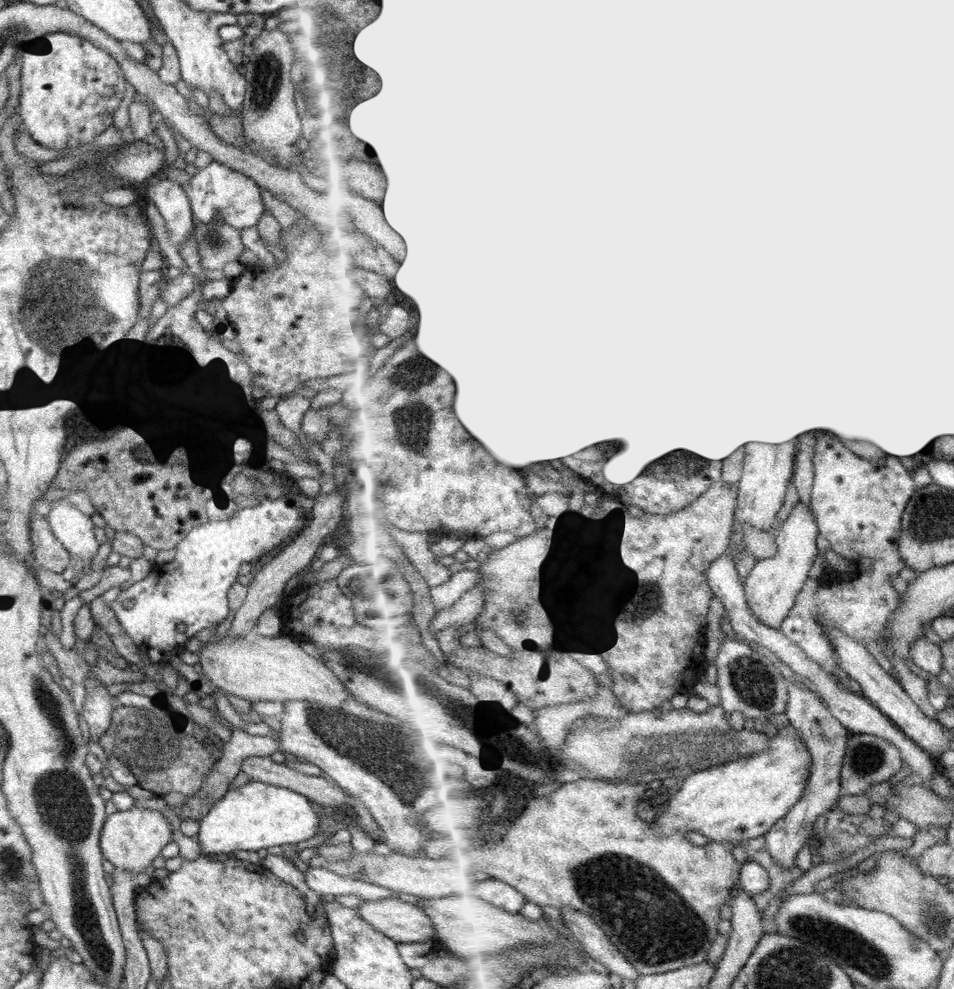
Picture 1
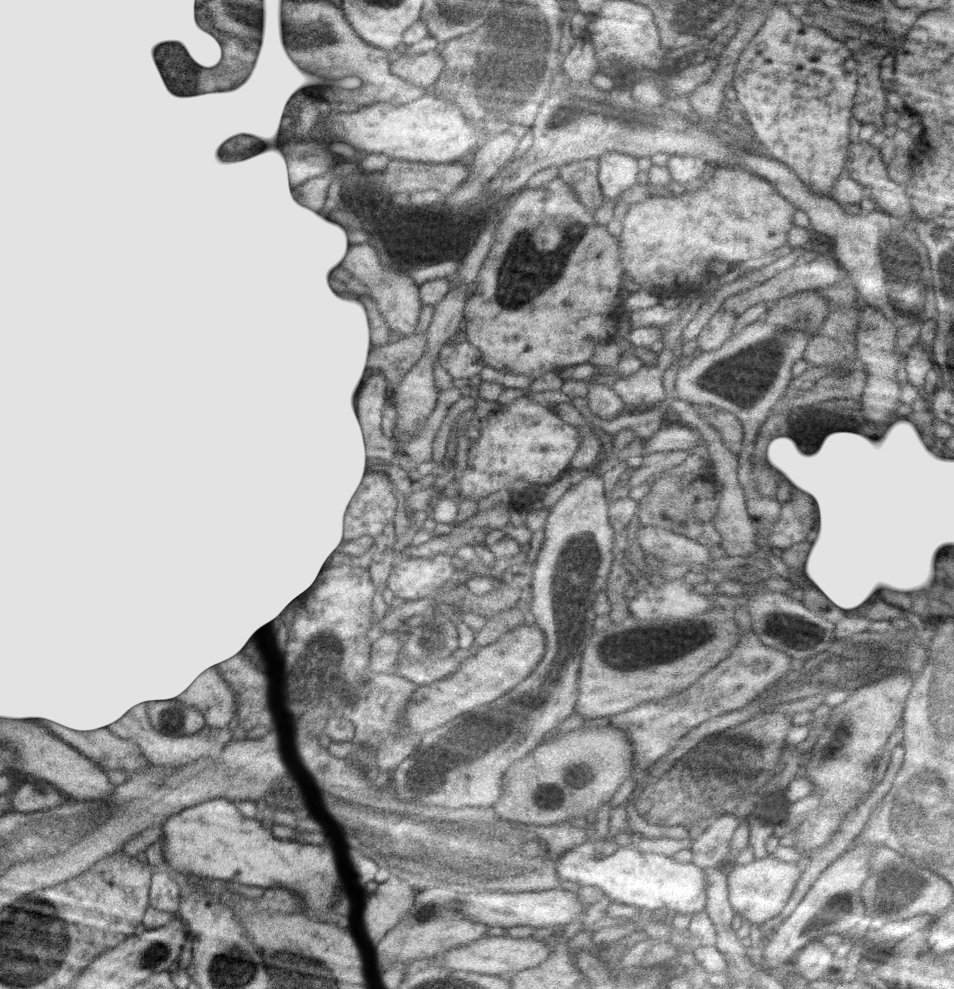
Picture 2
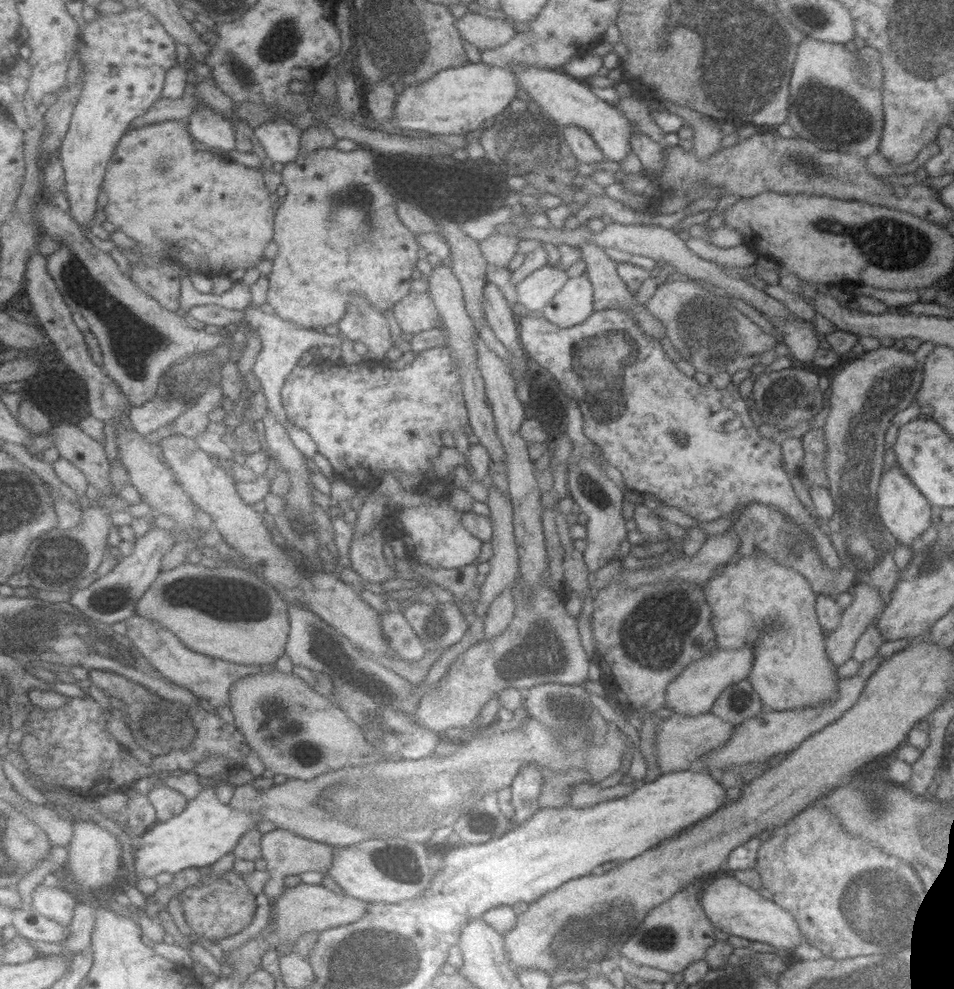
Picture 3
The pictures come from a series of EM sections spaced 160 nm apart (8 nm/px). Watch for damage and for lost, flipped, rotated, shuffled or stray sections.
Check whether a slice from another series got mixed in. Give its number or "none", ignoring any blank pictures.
none

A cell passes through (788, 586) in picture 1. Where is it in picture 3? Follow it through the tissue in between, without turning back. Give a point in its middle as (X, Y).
(691, 694)

